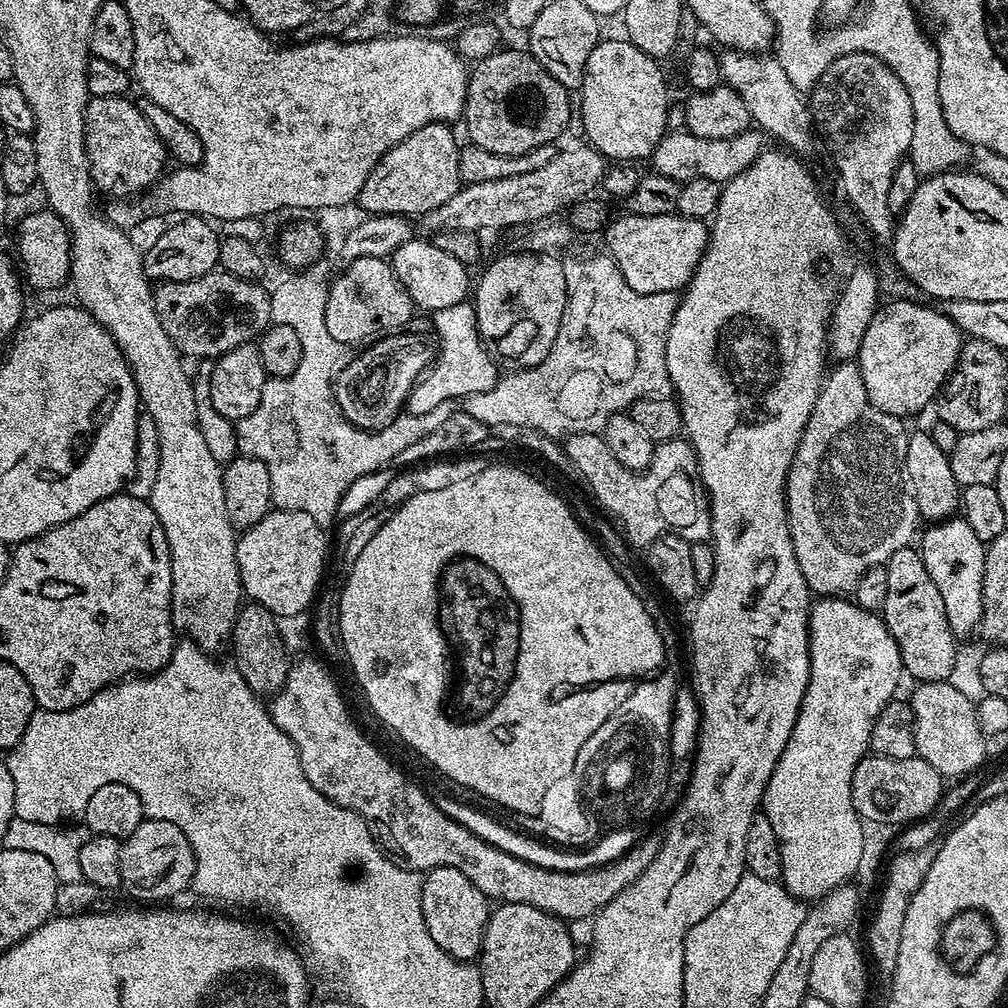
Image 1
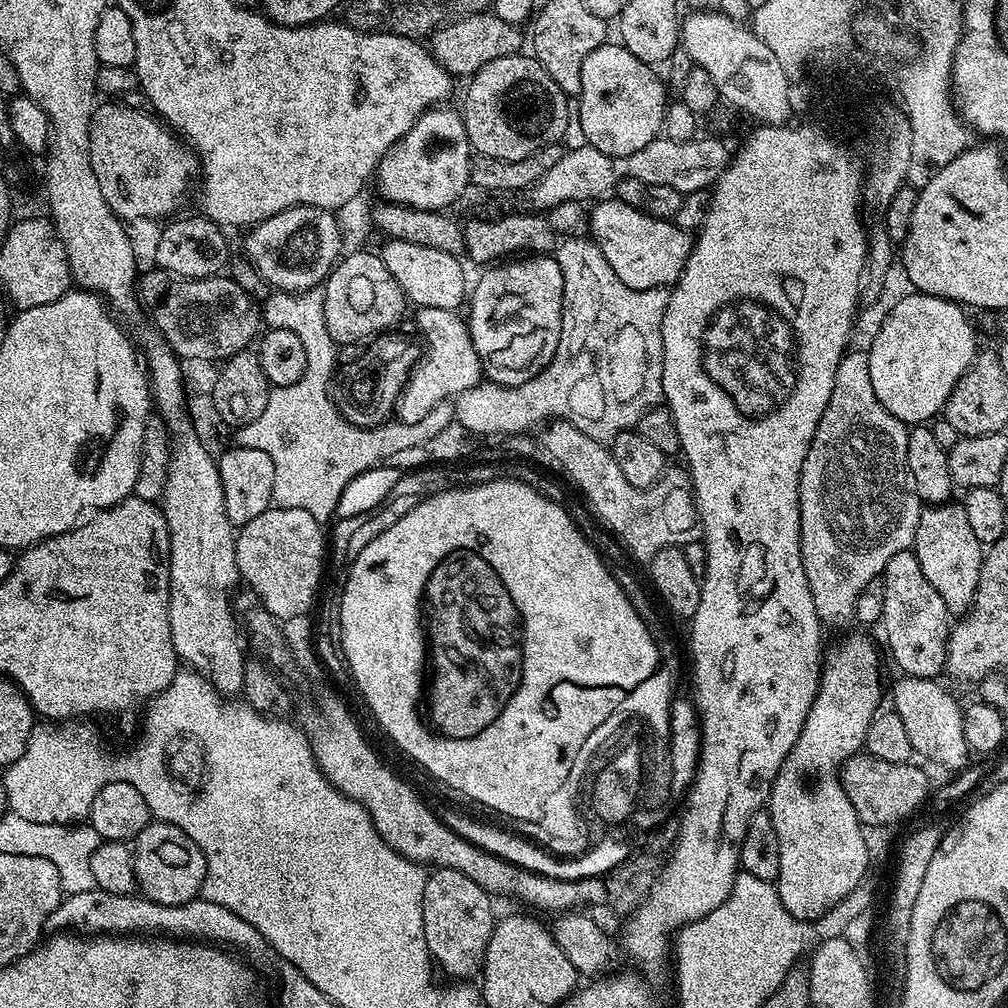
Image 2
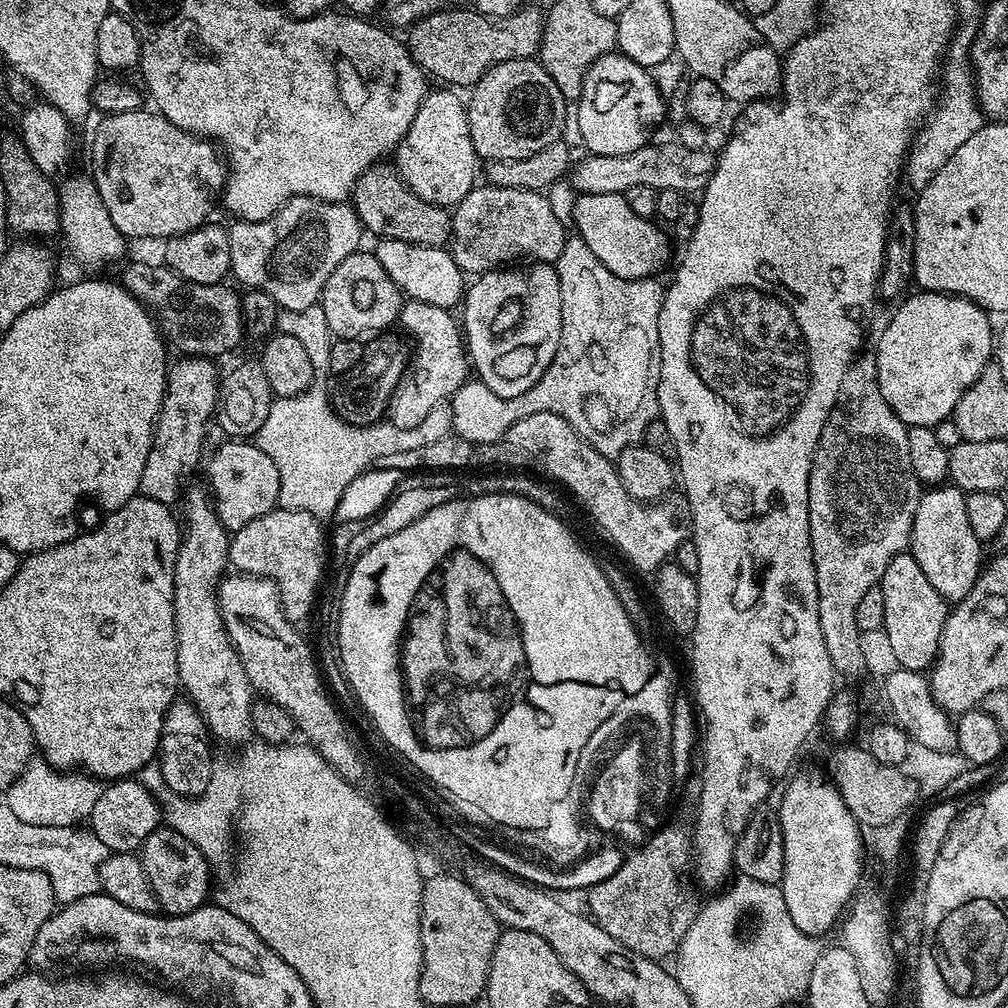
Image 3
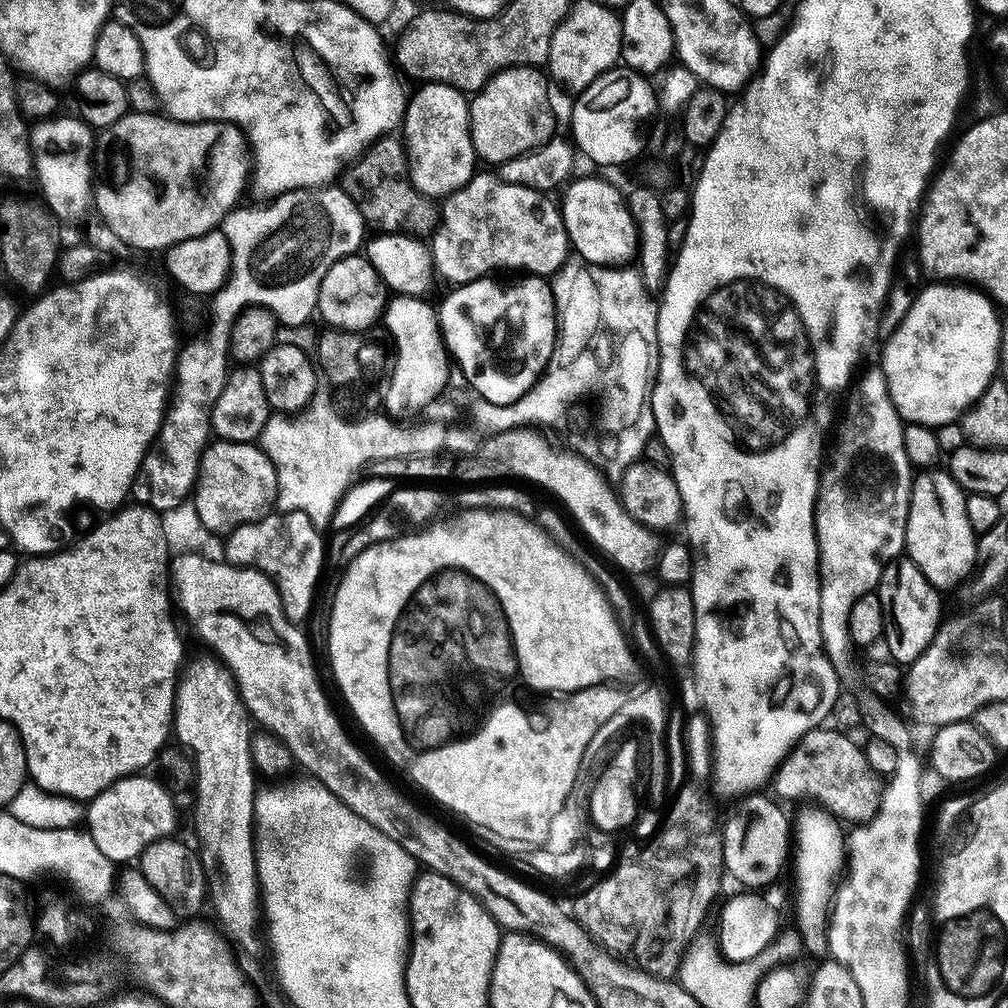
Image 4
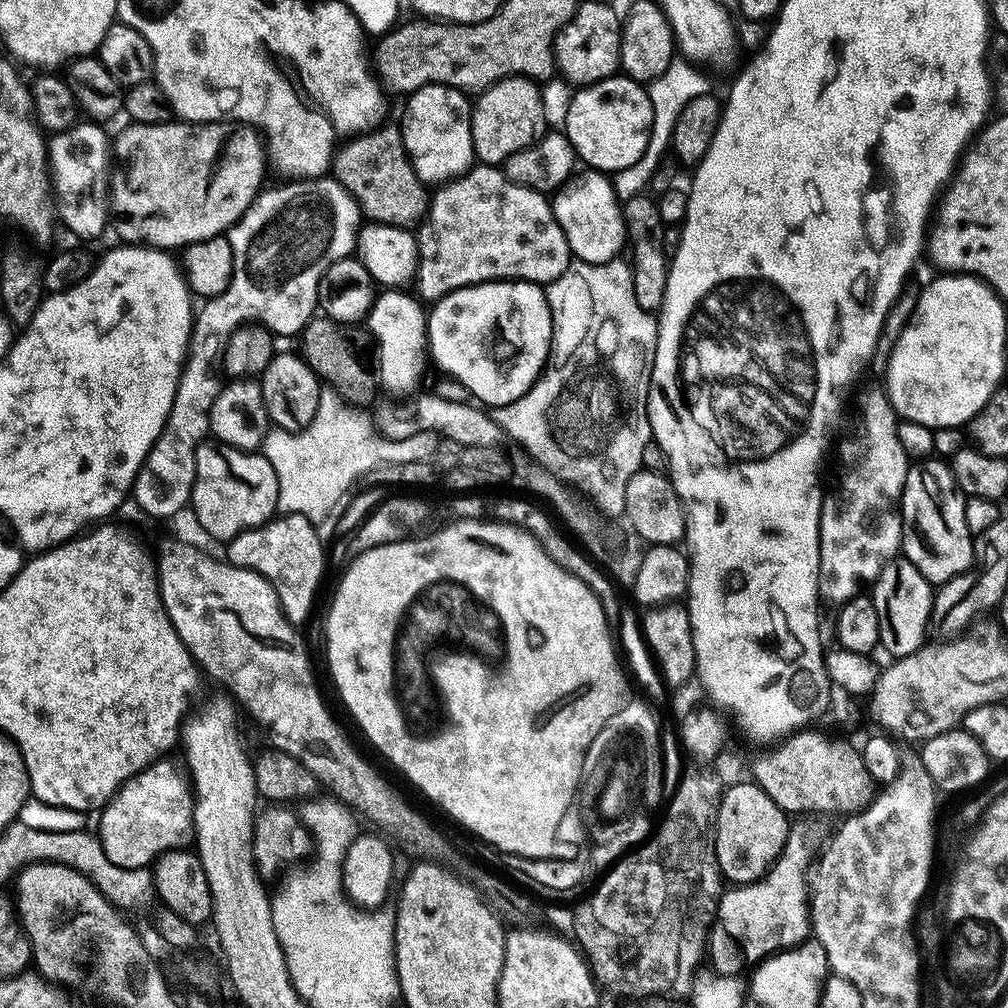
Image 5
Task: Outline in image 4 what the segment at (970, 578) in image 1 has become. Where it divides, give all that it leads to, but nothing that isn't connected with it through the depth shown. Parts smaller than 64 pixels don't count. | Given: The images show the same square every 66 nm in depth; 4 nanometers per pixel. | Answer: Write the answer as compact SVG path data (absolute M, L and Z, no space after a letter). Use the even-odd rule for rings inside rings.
M924 470L912 481L908 521L904 535L904 552L907 559L913 560L922 570L922 574L937 590L956 588L964 579L967 581L977 567L976 542L978 534L970 526L968 517L968 496L959 488L947 470Z

